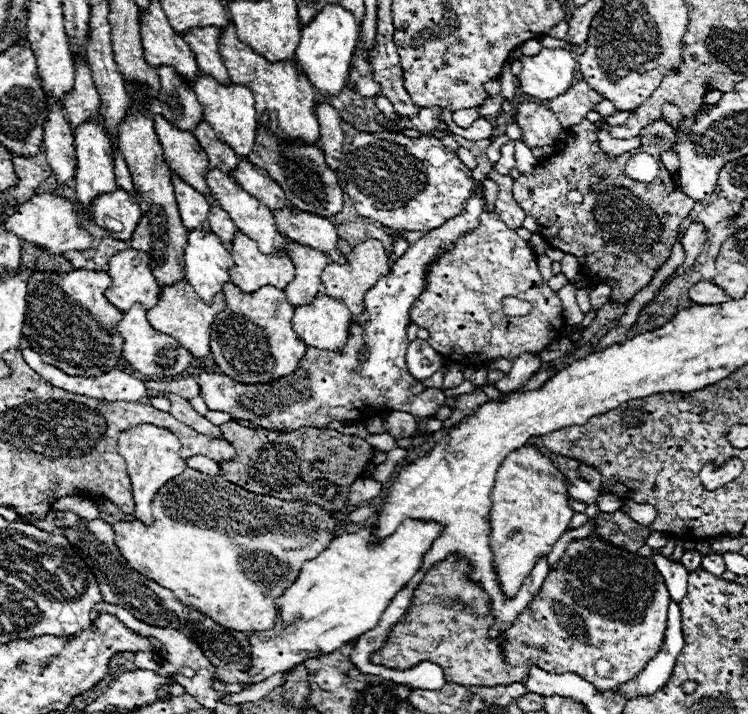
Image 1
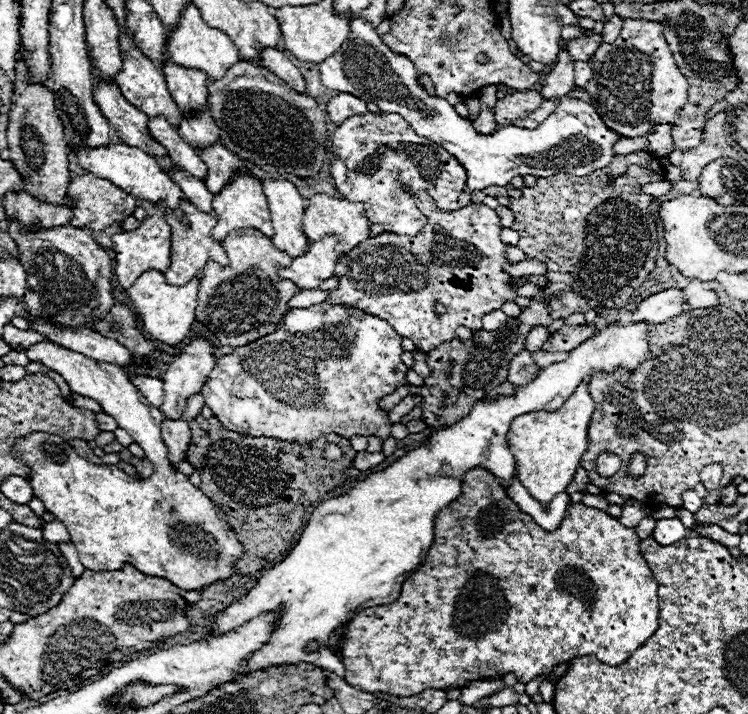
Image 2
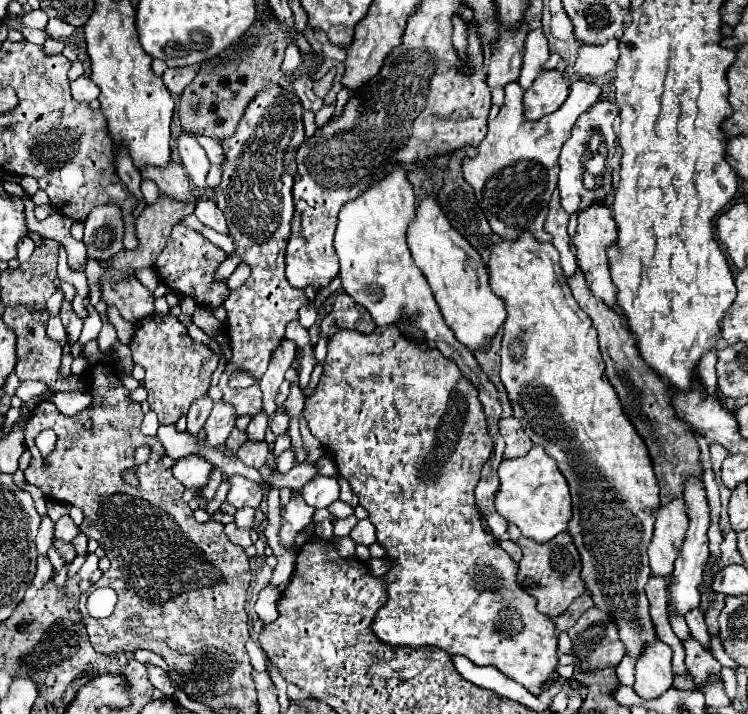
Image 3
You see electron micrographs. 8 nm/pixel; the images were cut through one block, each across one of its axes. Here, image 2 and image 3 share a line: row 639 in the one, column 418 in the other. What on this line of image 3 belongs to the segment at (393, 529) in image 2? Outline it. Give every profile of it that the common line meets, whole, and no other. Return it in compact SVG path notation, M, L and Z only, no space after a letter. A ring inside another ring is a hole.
M394 168L384 180L376 182L372 188L368 188L364 194L360 194L356 200L350 200L342 206L340 216L338 216L338 228L334 234L334 248L340 258L340 278L342 278L342 288L344 292L360 306L364 306L376 326L384 324L398 324L400 320L408 320L414 326L418 326L422 332L426 332L426 340L442 352L442 356L450 358L456 362L460 368L462 376L468 378L478 394L480 402L484 406L486 422L488 422L488 434L494 442L494 452L488 458L488 462L482 468L482 478L474 490L476 494L476 506L480 514L484 516L486 524L490 526L490 532L500 538L508 522L494 510L494 494L498 490L498 476L496 470L502 462L504 454L504 438L498 432L498 420L502 414L500 402L498 402L498 392L494 384L486 378L482 368L478 366L476 358L462 346L456 338L454 332L446 326L440 308L436 300L432 298L432 292L428 288L426 278L422 272L416 268L408 244L406 244L406 230L410 222L416 218L416 196L414 190L406 178L406 172L402 168Z

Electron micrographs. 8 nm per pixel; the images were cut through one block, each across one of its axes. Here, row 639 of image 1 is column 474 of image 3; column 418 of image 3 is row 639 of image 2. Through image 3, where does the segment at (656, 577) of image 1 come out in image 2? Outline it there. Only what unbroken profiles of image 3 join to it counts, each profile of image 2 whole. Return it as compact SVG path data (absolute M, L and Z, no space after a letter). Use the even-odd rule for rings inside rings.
M474 468L466 472L462 480L462 494L456 502L450 502L442 512L436 514L434 520L434 542L428 550L428 556L424 564L404 582L400 590L400 598L390 606L376 606L362 610L352 622L346 624L344 640L342 640L342 662L346 666L346 682L358 690L364 692L388 692L392 696L414 696L420 694L426 688L432 690L448 690L448 688L464 688L472 680L486 680L486 678L502 678L504 674L514 674L520 682L528 684L536 676L548 676L556 664L568 662L570 658L590 656L594 654L600 662L608 666L616 666L630 658L634 650L638 650L658 628L658 582L654 580L654 574L650 572L644 556L640 554L640 538L634 528L626 528L610 514L588 508L584 504L572 504L566 510L566 518L562 520L562 526L554 532L538 530L532 518L526 518L506 498L506 492L498 478L494 478L488 470Z

